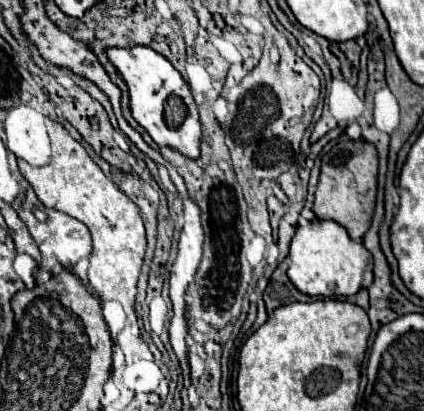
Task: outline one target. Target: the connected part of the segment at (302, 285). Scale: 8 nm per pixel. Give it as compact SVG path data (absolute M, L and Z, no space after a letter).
M313 219L301 223L291 239L289 249L289 279L293 285L311 297L349 297L367 289L373 281L371 253L363 243L351 241L347 229L335 221Z

